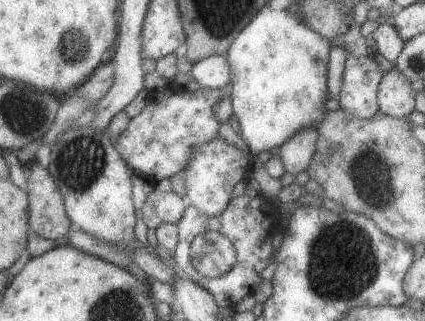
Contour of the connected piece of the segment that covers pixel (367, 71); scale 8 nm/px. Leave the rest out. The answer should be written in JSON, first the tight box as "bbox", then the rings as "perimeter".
{"bbox":[337,53,383,119],"perimeter":[[[348,53],[337,97],[340,107],[359,119],[377,115],[376,89],[382,75],[383,71],[373,56],[355,57]]]}

